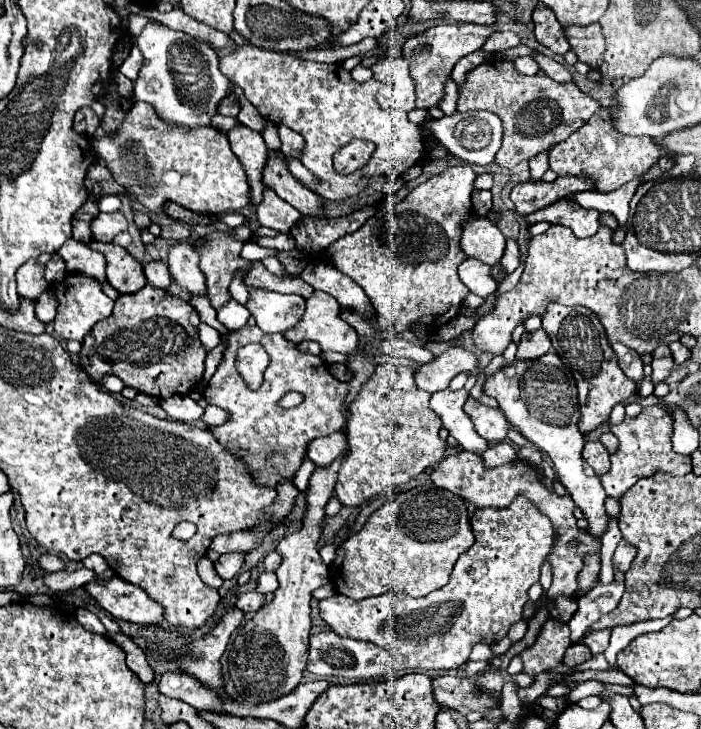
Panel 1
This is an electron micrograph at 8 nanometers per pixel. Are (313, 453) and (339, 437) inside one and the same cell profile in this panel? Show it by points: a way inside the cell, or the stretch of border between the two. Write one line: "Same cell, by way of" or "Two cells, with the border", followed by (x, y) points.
Same cell, by way of (313, 449)

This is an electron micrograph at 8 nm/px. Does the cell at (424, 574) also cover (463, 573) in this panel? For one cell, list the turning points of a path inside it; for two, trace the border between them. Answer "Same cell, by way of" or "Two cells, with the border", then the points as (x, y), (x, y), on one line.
Two cells, with the border (375, 597), (387, 592), (396, 592), (413, 598), (422, 598), (447, 585), (458, 559), (474, 546), (475, 537), (471, 520)

